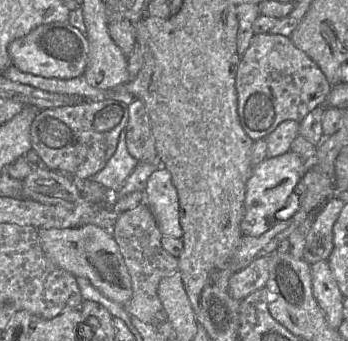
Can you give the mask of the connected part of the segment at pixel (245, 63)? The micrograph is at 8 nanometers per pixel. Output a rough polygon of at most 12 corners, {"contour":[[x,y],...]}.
{"contour":[[254,34],[236,73],[253,140],[324,105],[332,85],[289,37]]}

